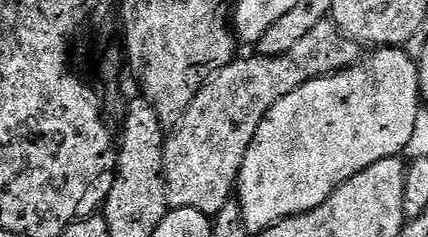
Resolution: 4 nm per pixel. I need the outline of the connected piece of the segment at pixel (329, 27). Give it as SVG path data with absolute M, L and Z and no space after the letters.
M327 20L316 24L316 28L312 28L312 32L304 36L304 40L292 47L292 52L284 52L280 56L255 53L254 58L238 56L215 78L210 78L194 97L185 117L166 139L166 183L170 192L171 207L196 208L205 214L217 216L235 197L238 177L248 156L248 148L254 143L256 132L267 112L277 102L284 100L288 92L296 92L296 88L300 88L305 82L336 74L339 70L350 69L359 61L358 48L359 43L341 26L333 20Z

